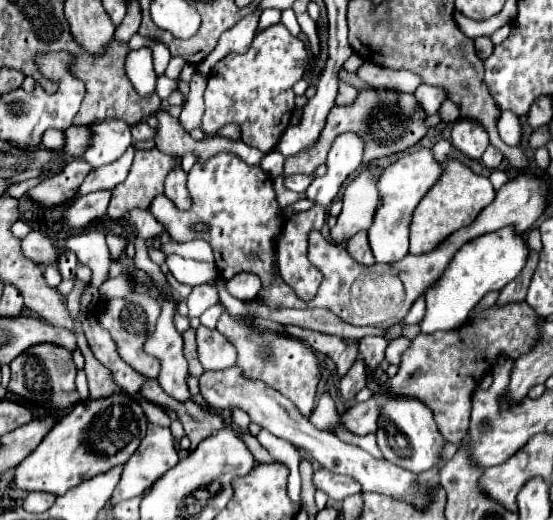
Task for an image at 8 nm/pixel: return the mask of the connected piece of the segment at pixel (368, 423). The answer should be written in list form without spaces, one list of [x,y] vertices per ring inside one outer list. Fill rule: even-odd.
[[[370,398],[364,404],[350,406],[344,414],[340,414],[340,424],[354,434],[370,434],[376,432],[376,420],[380,412],[380,398]]]

